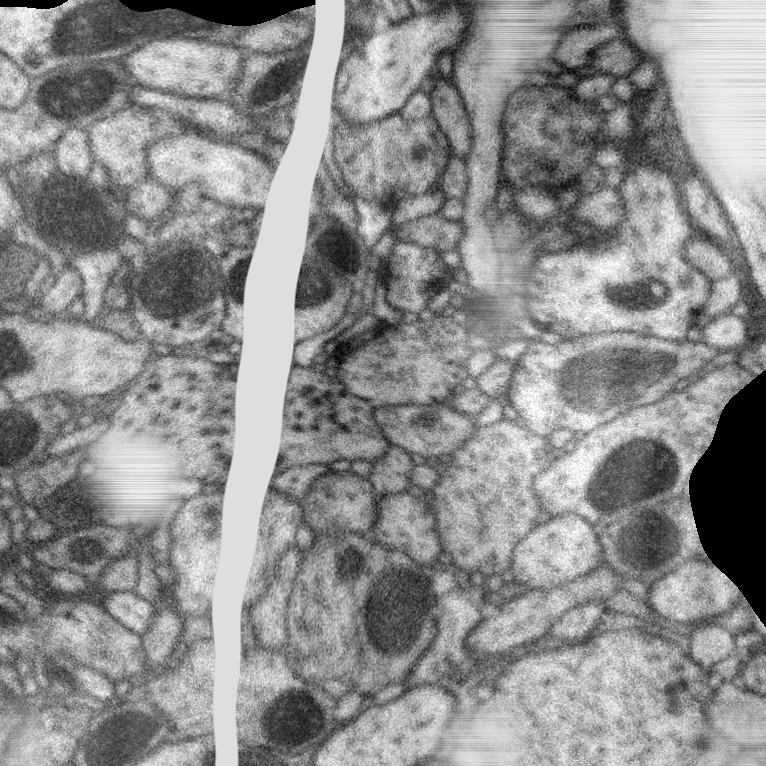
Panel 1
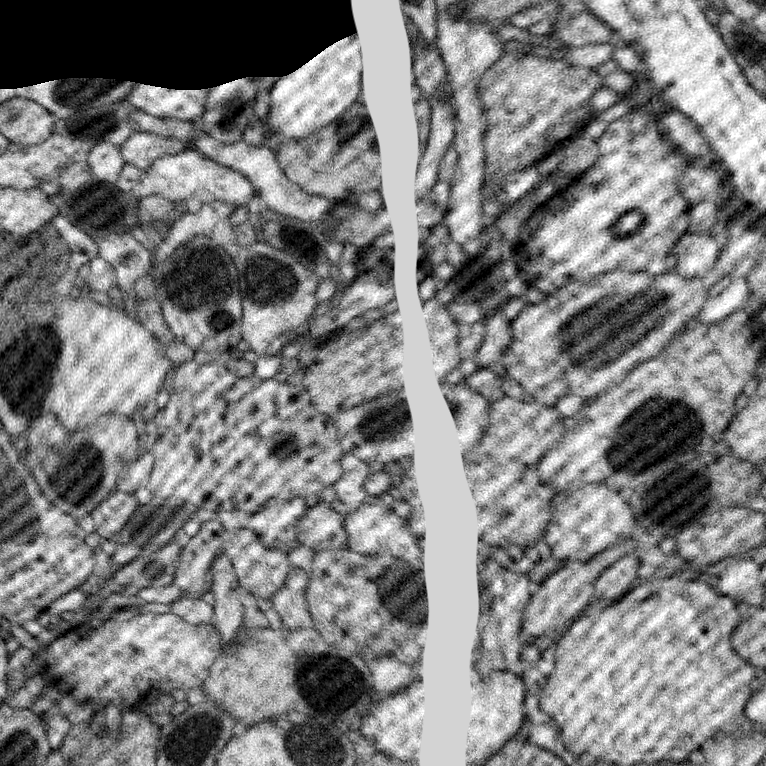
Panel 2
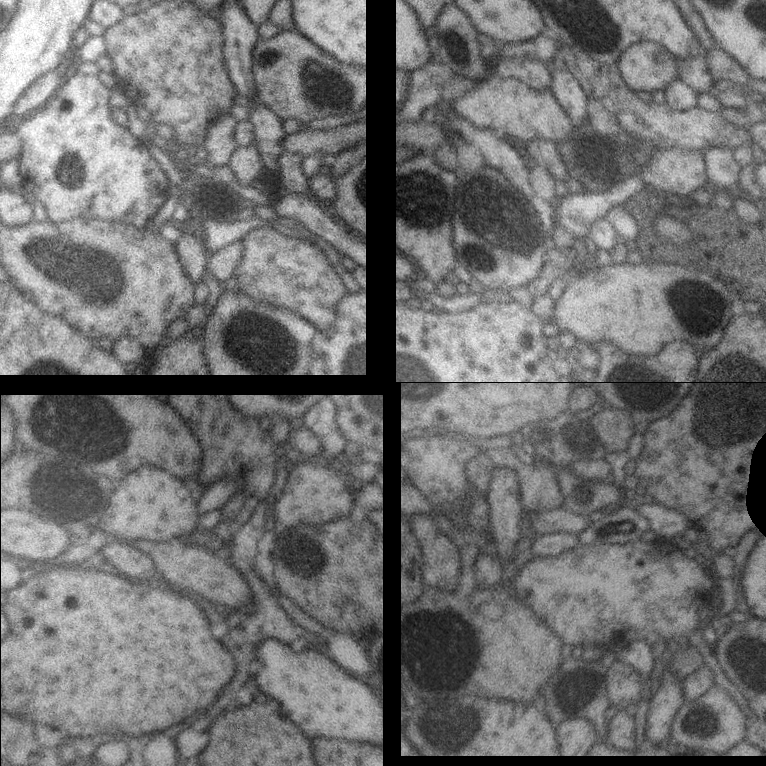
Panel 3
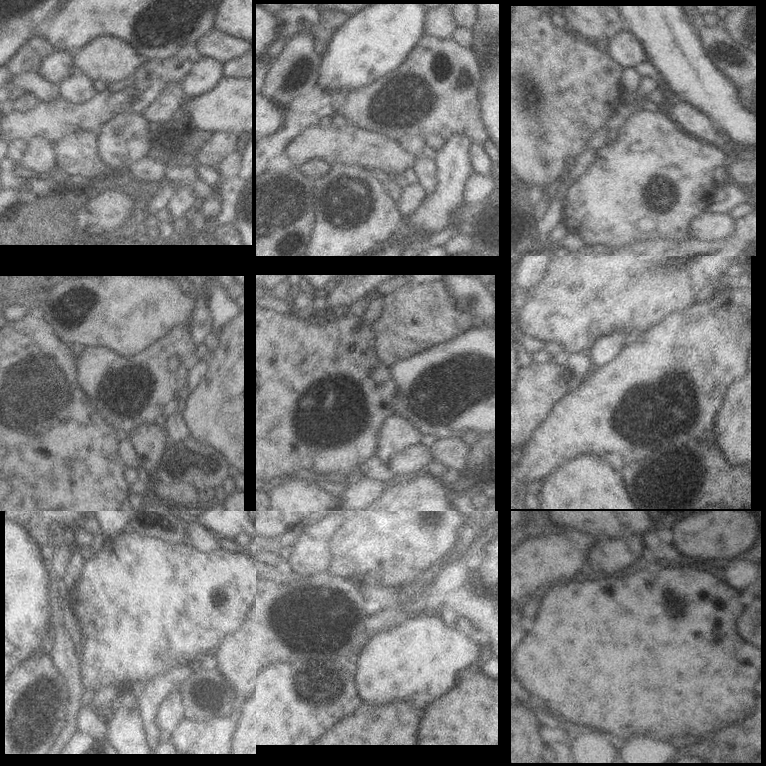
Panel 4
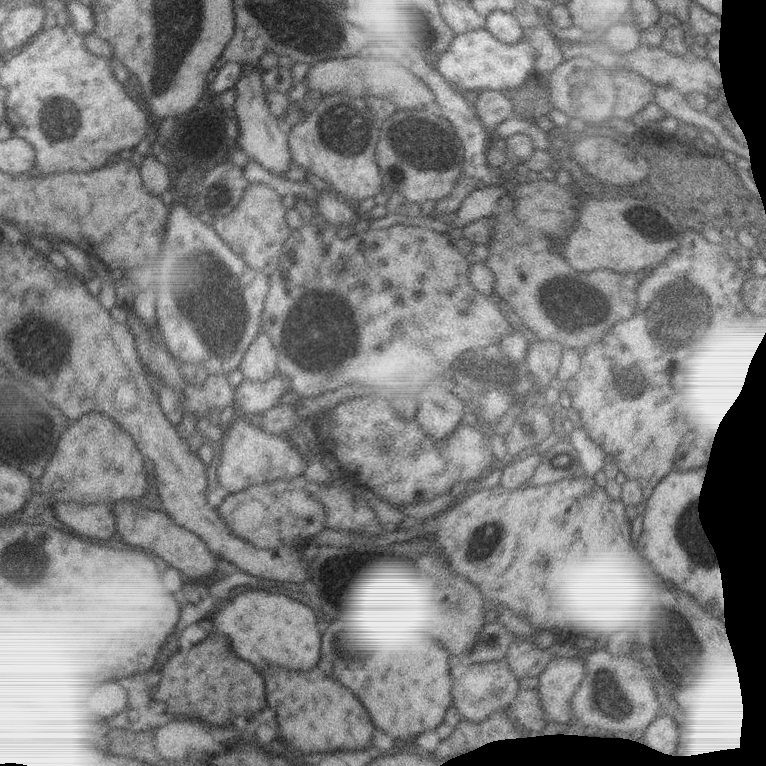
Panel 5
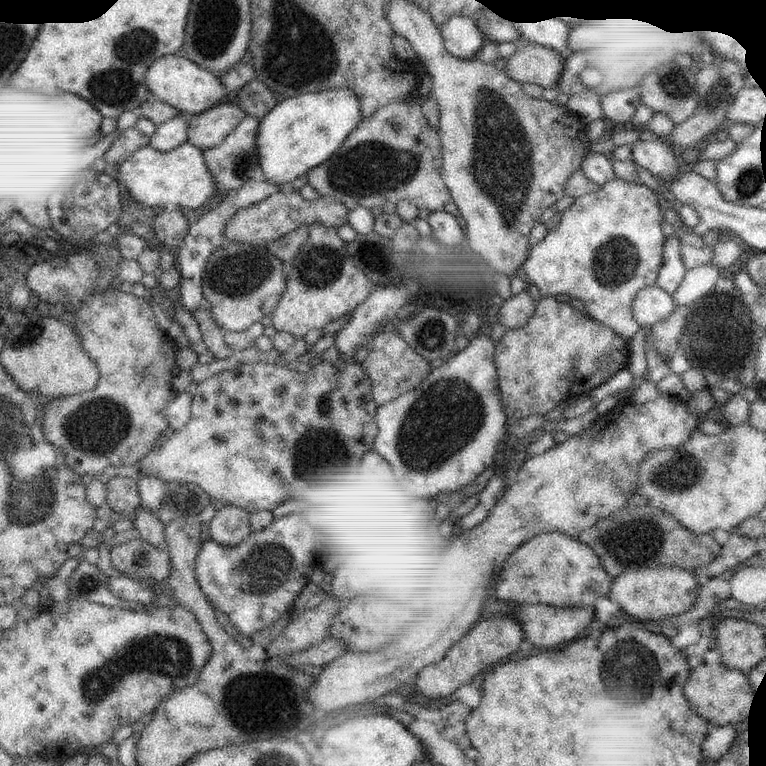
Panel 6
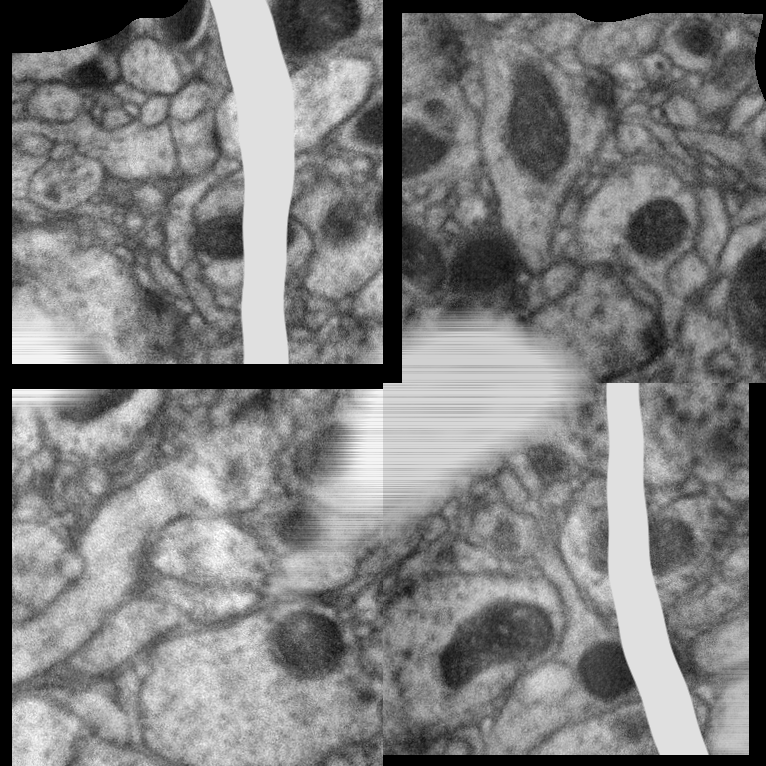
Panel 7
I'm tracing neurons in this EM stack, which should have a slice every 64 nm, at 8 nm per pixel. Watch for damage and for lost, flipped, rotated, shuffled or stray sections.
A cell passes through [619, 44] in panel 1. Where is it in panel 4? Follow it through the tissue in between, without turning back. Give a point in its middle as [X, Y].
[595, 20]

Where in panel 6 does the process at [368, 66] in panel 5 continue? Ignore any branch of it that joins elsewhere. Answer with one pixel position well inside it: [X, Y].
[284, 212]

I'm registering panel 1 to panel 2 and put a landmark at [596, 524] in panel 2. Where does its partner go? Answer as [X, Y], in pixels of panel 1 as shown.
[559, 560]

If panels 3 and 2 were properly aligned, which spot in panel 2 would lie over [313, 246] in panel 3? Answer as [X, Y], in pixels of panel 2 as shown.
[340, 339]

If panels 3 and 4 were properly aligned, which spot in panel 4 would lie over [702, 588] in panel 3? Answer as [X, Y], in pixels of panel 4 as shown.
[88, 602]

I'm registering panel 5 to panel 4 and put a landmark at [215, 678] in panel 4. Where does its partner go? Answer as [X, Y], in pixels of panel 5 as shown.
[477, 623]

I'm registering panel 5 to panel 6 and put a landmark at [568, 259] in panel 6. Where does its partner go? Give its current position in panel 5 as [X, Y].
[106, 120]

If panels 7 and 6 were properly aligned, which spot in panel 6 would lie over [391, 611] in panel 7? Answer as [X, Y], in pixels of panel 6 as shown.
[32, 628]

